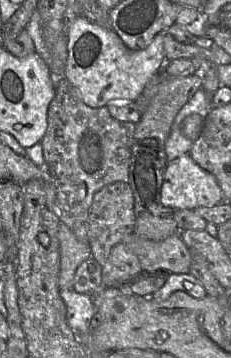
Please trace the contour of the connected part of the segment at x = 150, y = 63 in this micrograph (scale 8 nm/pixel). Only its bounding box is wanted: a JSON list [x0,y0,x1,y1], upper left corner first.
[66,16,166,108]

